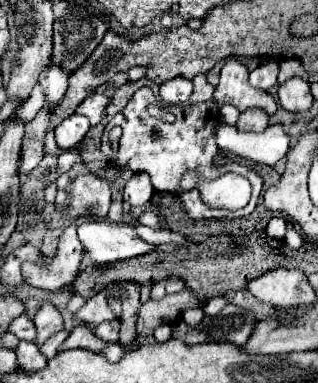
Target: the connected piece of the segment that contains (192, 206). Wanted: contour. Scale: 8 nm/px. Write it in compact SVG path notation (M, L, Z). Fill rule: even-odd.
M191 189L191 191L179 191L179 197L177 197L187 215L191 219L229 219L227 217L227 211L225 209L209 209L203 201L201 201L201 195L199 195L199 189Z

